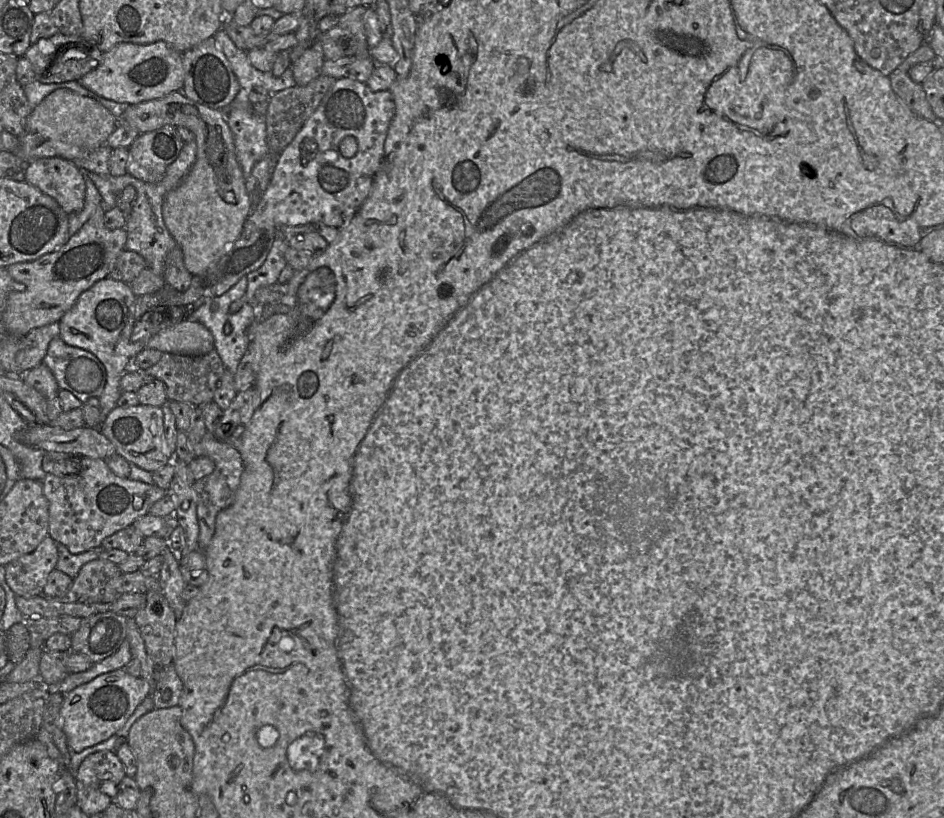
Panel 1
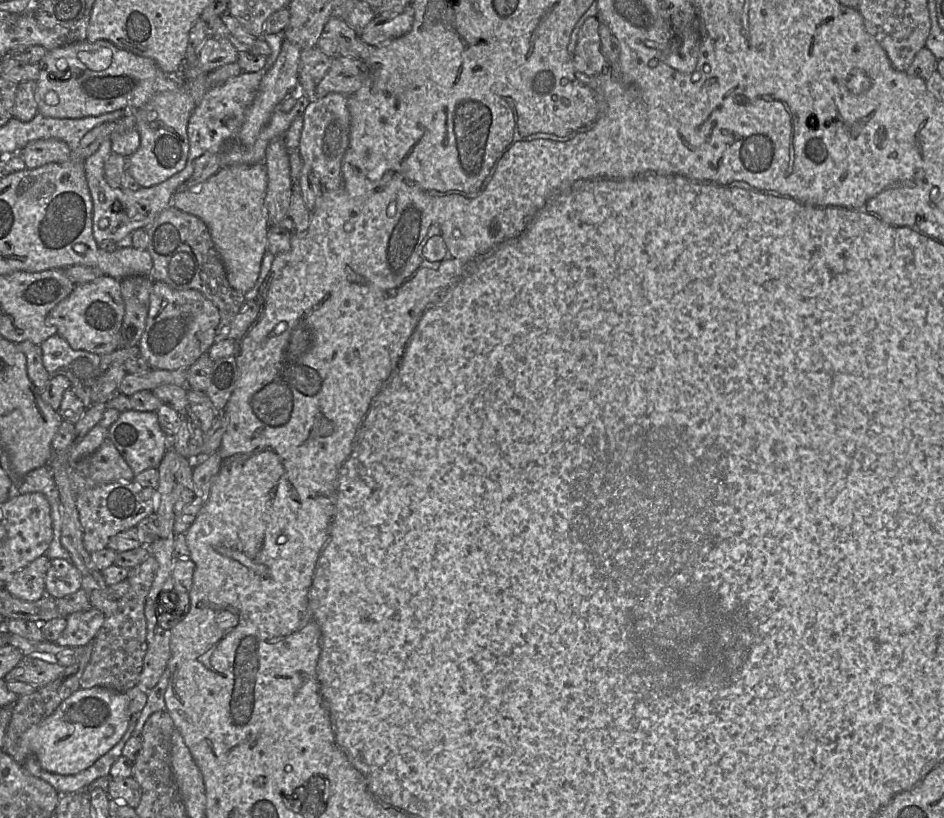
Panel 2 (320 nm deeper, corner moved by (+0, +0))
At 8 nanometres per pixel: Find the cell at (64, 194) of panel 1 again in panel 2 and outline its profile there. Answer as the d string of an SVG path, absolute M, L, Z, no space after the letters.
M57 139L36 140L20 151L27 169L39 168L49 163L63 163L70 159L69 146Z

